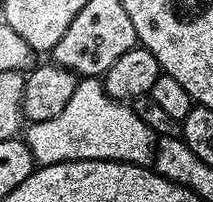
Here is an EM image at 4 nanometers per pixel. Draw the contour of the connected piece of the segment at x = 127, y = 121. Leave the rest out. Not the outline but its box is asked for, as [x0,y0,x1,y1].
[22,77,157,166]

